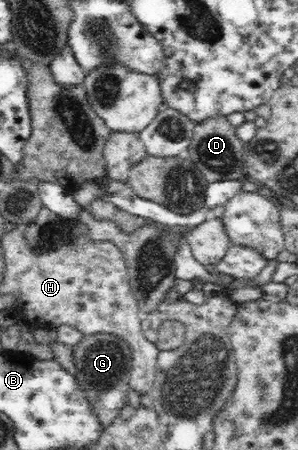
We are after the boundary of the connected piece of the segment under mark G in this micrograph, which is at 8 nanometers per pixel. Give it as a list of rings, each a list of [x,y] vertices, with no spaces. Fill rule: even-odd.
[[[99,333],[85,335],[79,343],[73,347],[72,356],[77,372],[74,373],[79,387],[83,390],[91,410],[102,425],[103,429],[109,427],[115,418],[119,417],[119,411],[128,402],[130,374],[132,369],[132,351],[130,347],[116,335]]]

